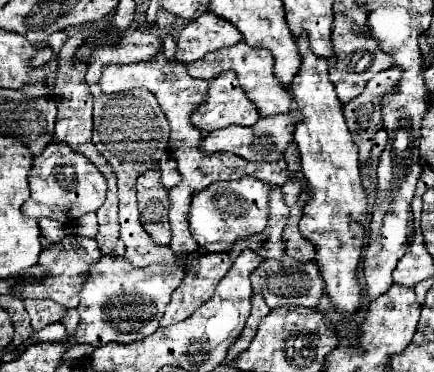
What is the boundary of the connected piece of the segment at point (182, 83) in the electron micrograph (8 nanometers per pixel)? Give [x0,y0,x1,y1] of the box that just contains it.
[99,51,289,253]

